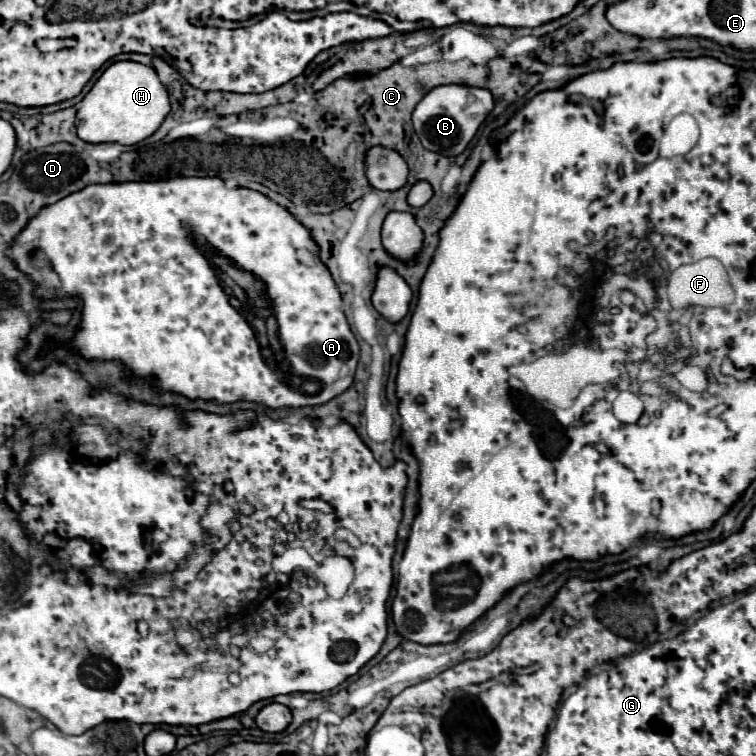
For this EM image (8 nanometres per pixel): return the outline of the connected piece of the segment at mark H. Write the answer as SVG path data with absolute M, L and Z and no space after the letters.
M114 62L78 104L76 130L78 138L90 144L138 144L158 130L168 112L168 92L150 66L138 62Z

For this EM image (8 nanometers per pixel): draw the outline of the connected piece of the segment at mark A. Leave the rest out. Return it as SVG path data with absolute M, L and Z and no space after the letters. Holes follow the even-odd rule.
M218 176L204 178L162 178L154 182L110 182L110 184L90 184L66 198L42 206L36 216L32 216L26 228L14 238L10 246L10 260L16 268L34 282L34 298L50 300L50 292L40 292L40 266L44 264L58 276L58 292L52 292L52 300L58 298L82 298L82 320L74 338L68 342L68 352L74 352L86 360L118 360L124 366L128 378L142 378L152 390L174 392L186 396L188 400L206 400L214 404L232 402L256 402L272 410L280 408L302 408L320 406L328 400L340 396L354 380L354 370L358 364L358 342L348 326L346 314L342 312L342 296L332 280L330 270L318 258L320 248L314 242L310 230L302 226L284 206L276 204L268 196L250 188L228 188ZM38 240L36 258L34 250L24 254L24 244ZM314 260L312 266L304 262Z

